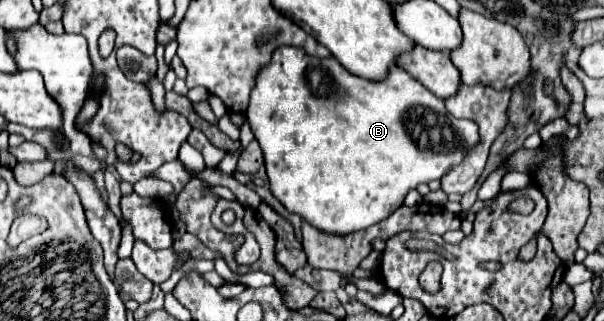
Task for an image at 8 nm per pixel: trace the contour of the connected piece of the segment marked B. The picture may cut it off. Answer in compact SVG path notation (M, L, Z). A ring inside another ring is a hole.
M281 46L281 48L273 50L271 62L265 68L261 68L259 76L255 78L255 86L253 86L253 92L249 96L249 108L247 108L245 116L249 120L249 126L255 134L261 150L263 150L267 176L271 180L271 192L285 204L285 208L289 212L299 214L315 228L329 232L329 234L351 234L357 230L365 230L369 226L377 224L379 220L387 218L393 210L397 210L403 204L405 194L411 188L417 188L421 182L431 182L431 180L441 178L451 166L455 166L463 160L465 150L469 150L471 146L475 146L479 142L479 132L477 132L475 122L453 118L445 110L445 102L441 98L433 96L425 86L421 86L413 76L409 76L401 66L393 64L389 68L389 74L385 80L373 82L373 80L359 78L359 76L347 72L335 58L313 58L305 50L293 48L293 46Z

